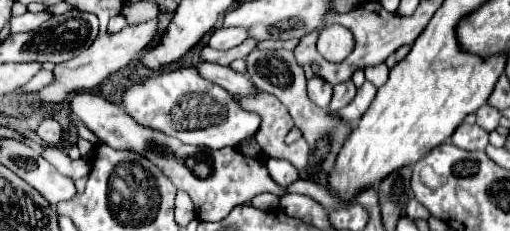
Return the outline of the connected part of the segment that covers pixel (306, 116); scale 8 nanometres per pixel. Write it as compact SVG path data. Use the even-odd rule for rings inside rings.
M254 50L246 58L246 66L248 66L250 80L260 90L264 90L268 94L274 94L290 110L290 116L294 118L294 124L302 130L302 134L304 134L304 138L310 146L316 146L316 140L320 140L320 138L330 138L332 140L332 154L330 154L328 162L324 164L324 170L328 170L332 166L342 142L348 138L350 130L348 130L348 126L340 124L330 114L326 114L326 110L322 110L314 102L310 102L310 98L306 94L306 76L304 76L302 66L298 66L298 62L294 58L294 52L292 50Z

